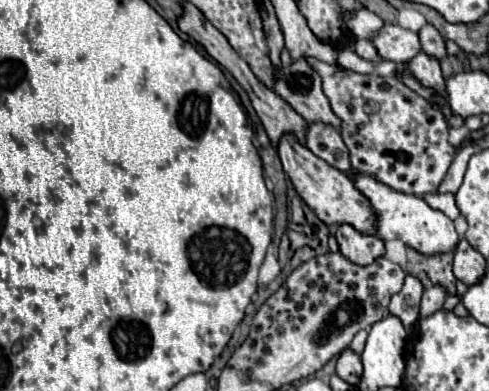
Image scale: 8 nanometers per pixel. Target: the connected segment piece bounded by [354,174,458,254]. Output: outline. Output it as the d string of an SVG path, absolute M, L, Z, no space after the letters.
M358 174L354 178L354 184L370 198L374 210L378 212L378 238L382 238L384 242L398 238L422 254L448 252L458 244L458 234L454 230L452 220L446 218L440 210L430 208L422 198L418 198L414 194L396 192L390 186L378 182L366 174Z

